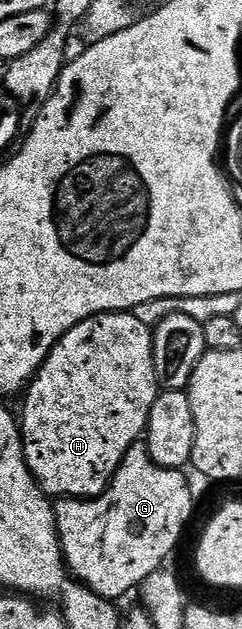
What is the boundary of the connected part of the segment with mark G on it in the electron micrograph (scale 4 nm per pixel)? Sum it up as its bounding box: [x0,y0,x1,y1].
[54,440,194,600]

